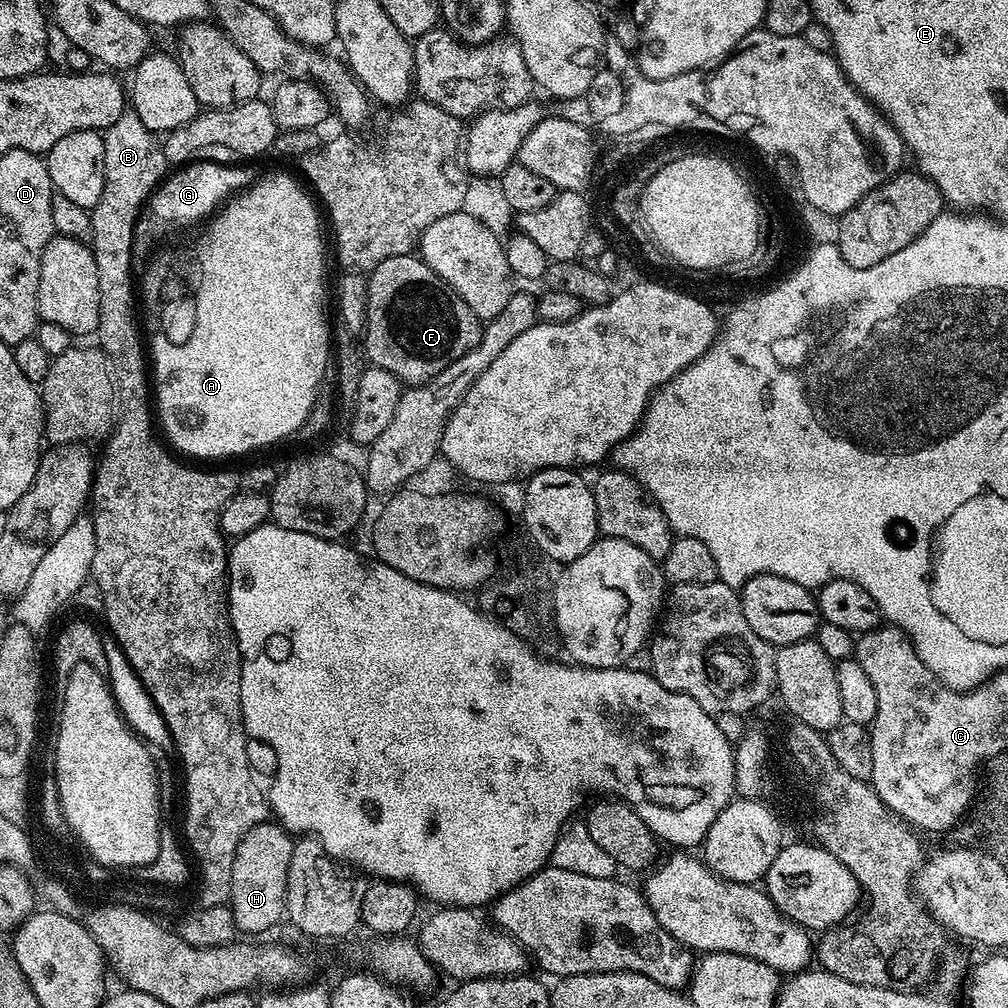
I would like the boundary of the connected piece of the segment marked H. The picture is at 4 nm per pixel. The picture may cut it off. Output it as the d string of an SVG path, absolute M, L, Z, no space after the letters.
M278 822L255 824L246 838L238 842L238 850L234 853L230 907L241 933L268 932L279 922L280 916L282 920L285 915L284 899L293 843L293 833L286 831Z

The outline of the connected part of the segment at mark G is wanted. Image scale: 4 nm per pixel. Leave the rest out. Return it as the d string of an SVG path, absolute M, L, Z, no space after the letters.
M213 160L192 161L171 171L152 192L146 205L147 210L136 220L132 239L132 259L135 263L147 263L154 247L152 246L176 225L188 226L201 223L211 217L218 209L250 185L255 184L258 173L253 165L230 165L214 163Z

